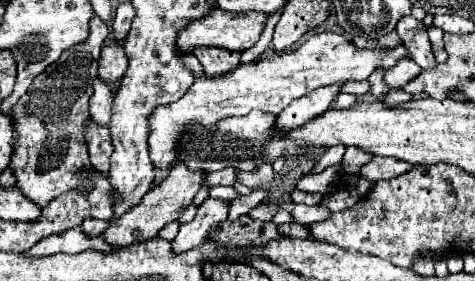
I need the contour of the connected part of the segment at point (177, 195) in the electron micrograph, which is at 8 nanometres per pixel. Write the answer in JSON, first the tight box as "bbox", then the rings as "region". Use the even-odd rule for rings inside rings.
{"bbox":[102,163,206,247],"region":[[[178,163],[176,167],[172,167],[168,171],[168,177],[154,189],[150,189],[144,199],[134,207],[134,209],[128,209],[122,217],[118,219],[112,219],[108,223],[108,229],[102,233],[102,237],[108,241],[108,245],[112,247],[130,247],[130,245],[136,245],[138,241],[146,241],[146,239],[152,239],[158,235],[158,231],[170,223],[170,221],[178,221],[178,217],[186,211],[188,205],[192,205],[196,193],[200,191],[202,187],[202,181],[206,177],[206,171],[190,171],[186,169],[184,163]]]}

